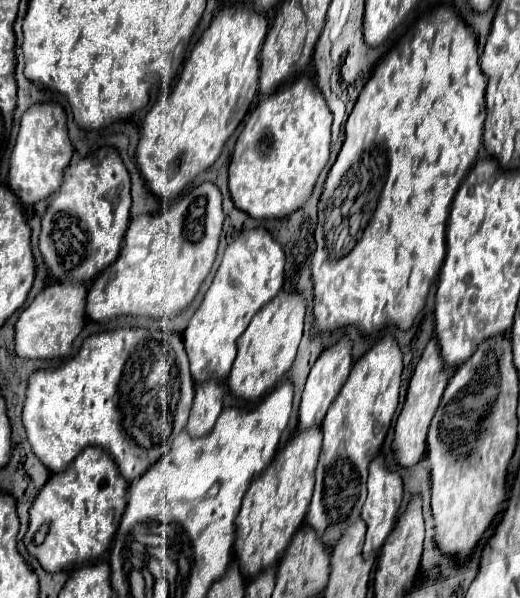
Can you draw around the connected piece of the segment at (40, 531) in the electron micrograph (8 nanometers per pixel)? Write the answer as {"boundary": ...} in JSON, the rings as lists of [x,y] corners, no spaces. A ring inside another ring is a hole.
{"boundary":[[[86,447],[66,471],[54,473],[34,499],[30,507],[30,527],[24,535],[28,553],[36,557],[46,571],[64,571],[70,565],[82,565],[100,557],[110,549],[110,543],[118,529],[122,511],[126,507],[126,489],[128,481],[120,475],[114,459],[100,447]]]}

